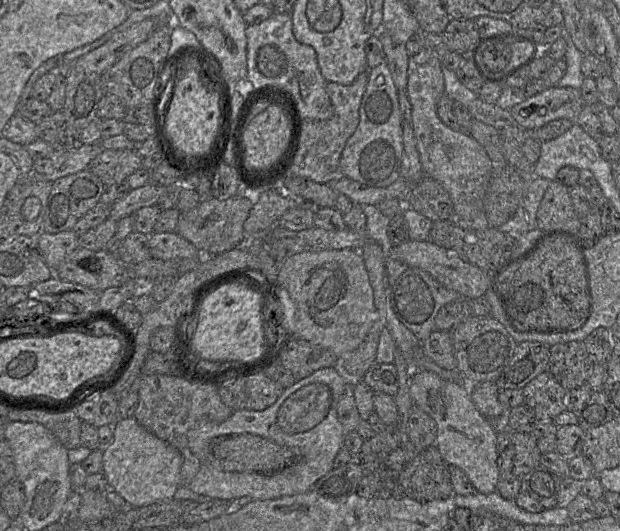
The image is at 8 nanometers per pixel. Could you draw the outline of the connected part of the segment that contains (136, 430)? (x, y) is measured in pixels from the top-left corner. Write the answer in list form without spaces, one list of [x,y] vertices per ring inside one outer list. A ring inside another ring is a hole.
[[[134,416],[119,418],[113,424],[113,439],[103,448],[103,469],[110,490],[116,491],[129,507],[142,507],[156,502],[172,500],[180,487],[180,471],[183,463],[181,453],[172,445],[159,439],[141,426]]]

